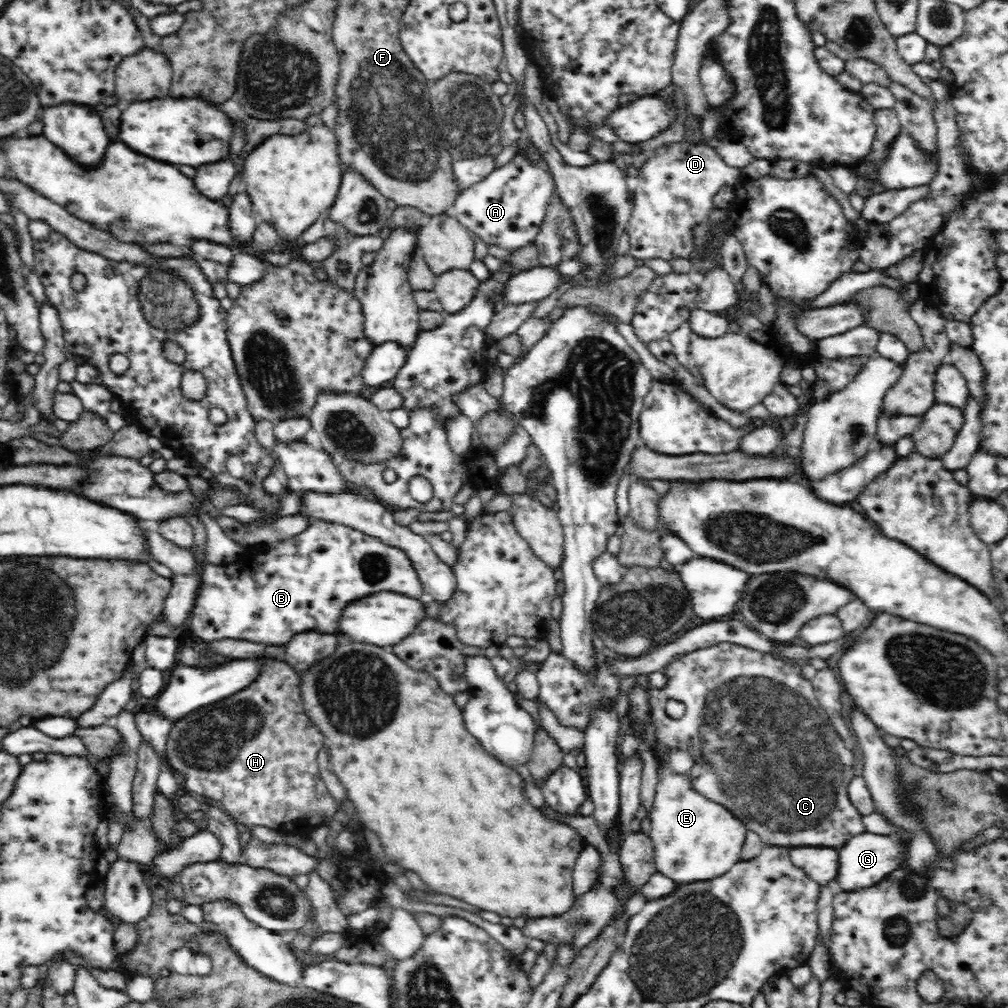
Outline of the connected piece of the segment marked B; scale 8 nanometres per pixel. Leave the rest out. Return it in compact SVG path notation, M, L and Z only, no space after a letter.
M324 519L312 522L312 524L306 526L301 533L294 534L294 536L290 537L290 540L278 540L278 544L276 544L274 548L268 548L268 550L266 550L266 562L264 562L264 564L258 564L258 566L254 568L254 584L252 584L252 570L246 570L244 568L244 572L231 572L230 574L226 574L222 566L205 563L202 565L200 579L201 582L199 583L198 590L196 590L193 610L190 618L188 618L187 630L191 632L193 636L205 642L219 641L222 639L248 639L250 642L264 643L264 645L286 646L294 634L303 633L306 630L314 629L322 634L336 633L342 612L354 602L354 600L369 597L378 591L398 591L398 594L405 594L408 595L408 597L414 597L420 600L426 599L422 583L414 570L413 562L411 562L405 551L398 549L398 546L386 545L386 542L380 541L378 537L372 537L372 535L362 533L362 531L358 531L358 529L352 529L352 527L340 525L340 523L324 521Z

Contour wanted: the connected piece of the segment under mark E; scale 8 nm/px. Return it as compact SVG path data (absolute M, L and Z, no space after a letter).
M668 764L658 770L658 776L656 798L648 811L652 822L648 837L653 842L656 872L678 884L692 884L726 874L731 866L741 861L746 836L744 824L724 806L694 790L688 776L673 774Z

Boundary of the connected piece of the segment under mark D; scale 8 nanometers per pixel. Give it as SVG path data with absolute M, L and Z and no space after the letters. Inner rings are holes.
M684 140L672 144L668 154L654 154L640 170L640 184L634 184L633 209L626 228L630 252L635 259L689 258L694 252L693 227L709 218L713 210L712 198L722 186L743 180L740 168L728 166L711 144L688 143Z

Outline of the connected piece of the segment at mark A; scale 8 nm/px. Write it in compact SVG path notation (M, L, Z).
M515 155L508 164L495 167L484 180L462 191L444 214L457 218L462 226L481 236L489 245L495 244L510 252L535 240L554 192L555 180L546 161L534 165L522 155Z

